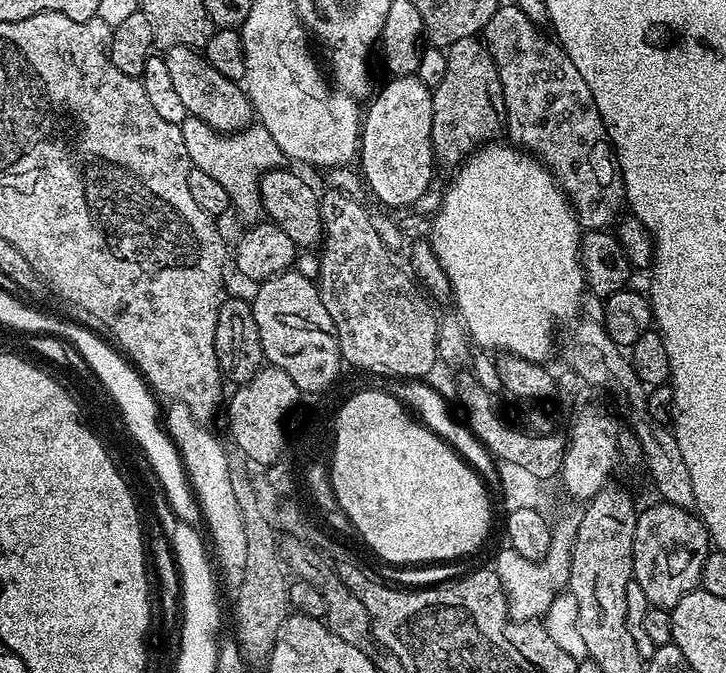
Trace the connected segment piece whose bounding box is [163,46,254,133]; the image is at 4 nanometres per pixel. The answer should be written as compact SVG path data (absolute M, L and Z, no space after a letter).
M174 46L163 53L164 61L170 79L174 82L176 92L182 98L182 103L186 105L189 117L201 120L219 132L243 132L245 128L253 123L254 113L252 103L248 101L248 93L237 81L223 77L210 66L210 62L204 57L203 51L191 48L190 46Z

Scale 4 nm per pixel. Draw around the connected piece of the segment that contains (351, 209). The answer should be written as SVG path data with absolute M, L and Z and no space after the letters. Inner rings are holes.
M328 192L319 197L320 213L322 214L322 226L324 227L324 235L322 243L318 248L320 258L320 274L318 277L318 287L320 289L320 297L322 298L322 306L326 306L326 314L330 314L330 318L336 327L336 340L340 343L340 354L345 365L353 364L356 370L361 373L372 373L381 378L387 376L396 376L392 378L424 378L435 364L438 364L436 355L436 347L438 346L438 315L432 308L428 308L429 301L426 299L425 293L418 287L417 281L413 279L407 271L404 272L396 265L397 257L386 246L382 246L382 238L378 238L378 233L374 231L374 222L372 221L373 213L367 212L358 201L352 196L347 196L344 192Z

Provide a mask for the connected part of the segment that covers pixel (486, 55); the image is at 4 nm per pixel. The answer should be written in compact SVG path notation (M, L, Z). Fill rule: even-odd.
M462 38L446 51L446 74L442 83L432 89L432 145L441 165L456 166L465 156L471 156L477 148L489 143L495 132L503 133L506 117L498 66L483 39Z

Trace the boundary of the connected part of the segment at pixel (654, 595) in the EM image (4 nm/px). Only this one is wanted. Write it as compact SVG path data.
M655 502L641 511L634 531L632 579L642 586L649 605L672 609L686 594L700 588L702 566L710 551L710 537L704 521L695 511Z

